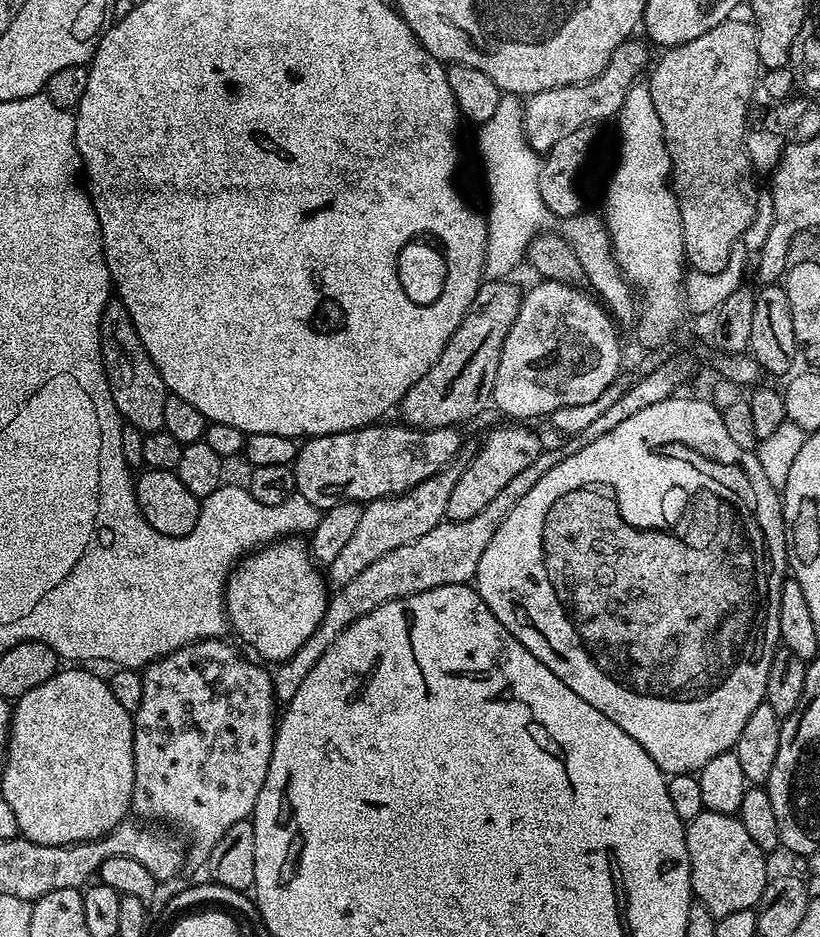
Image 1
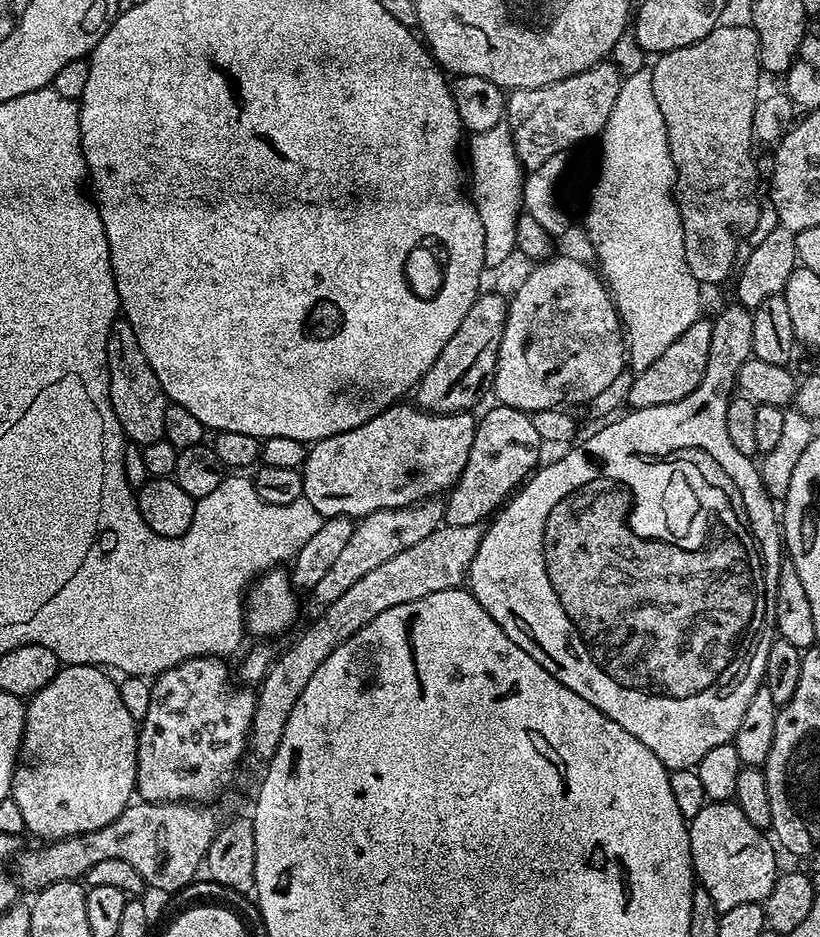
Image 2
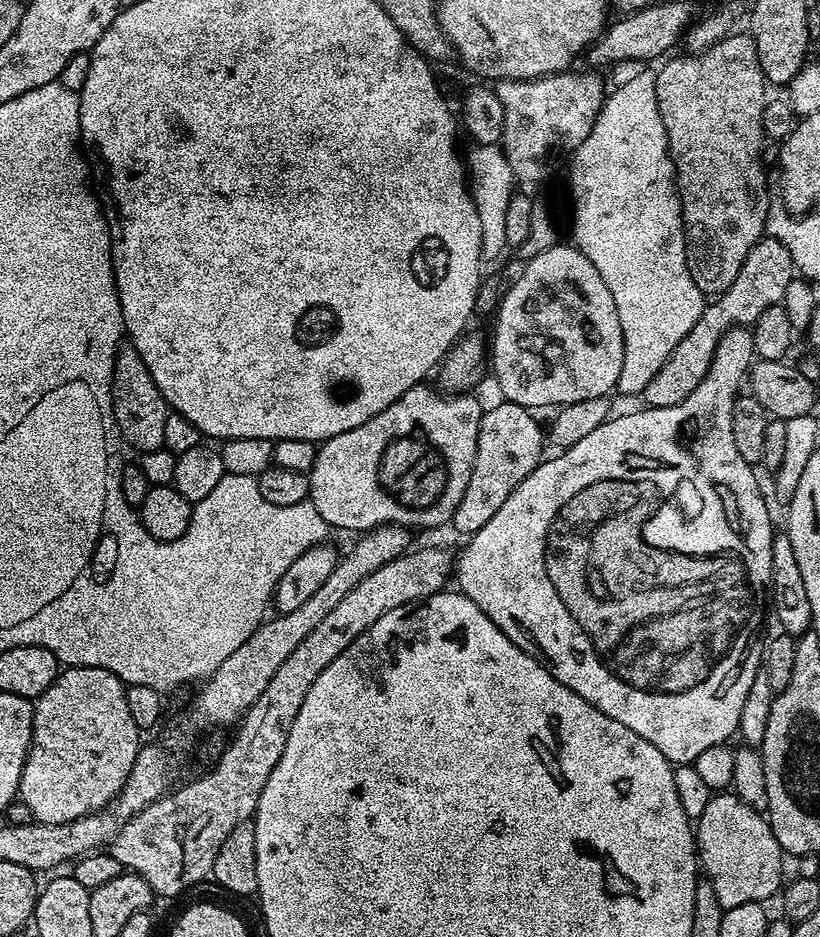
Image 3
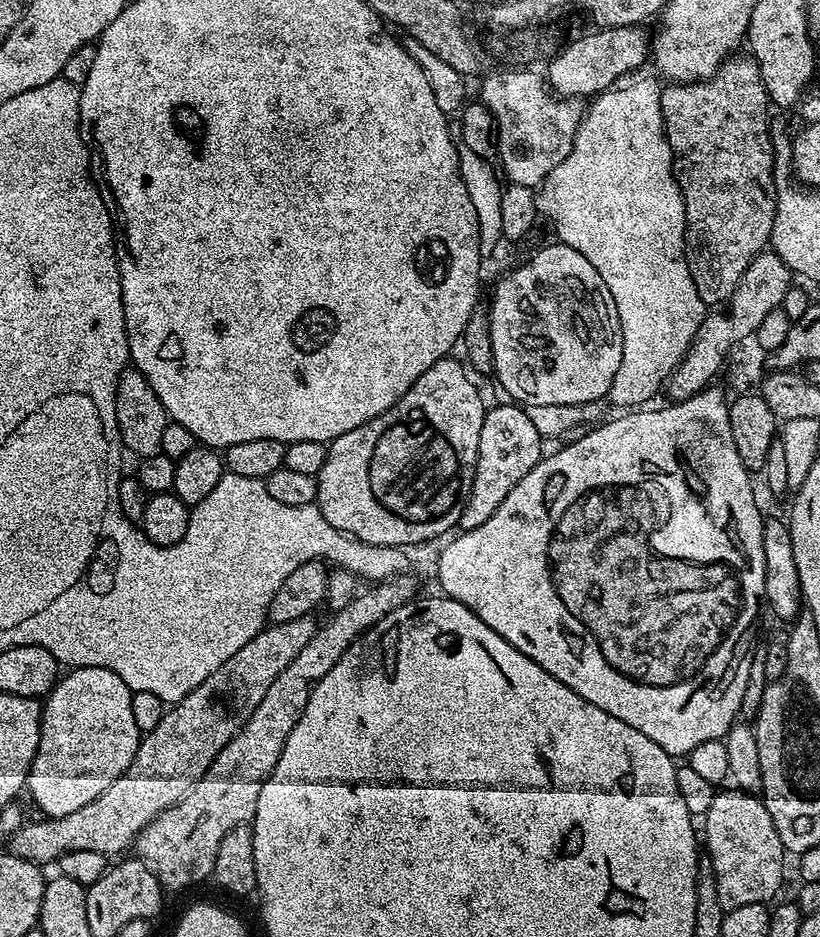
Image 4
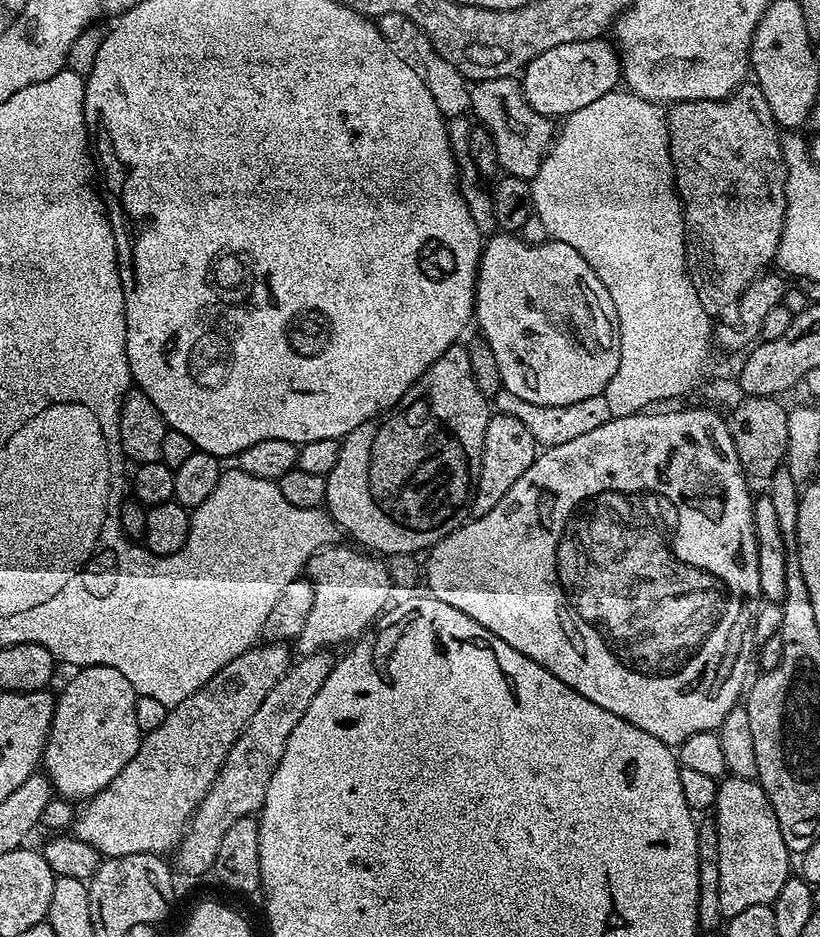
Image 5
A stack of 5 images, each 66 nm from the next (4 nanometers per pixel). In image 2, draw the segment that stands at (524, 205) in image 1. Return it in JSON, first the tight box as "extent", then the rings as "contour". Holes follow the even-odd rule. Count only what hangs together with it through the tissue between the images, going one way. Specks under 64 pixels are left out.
{"extent":[466,123,525,269],"contour":[[[507,123],[494,126],[494,130],[475,133],[466,144],[466,160],[472,163],[470,199],[476,205],[478,218],[482,218],[482,234],[486,234],[485,269],[496,268],[516,247],[516,221],[522,216],[521,196],[525,169],[516,156],[516,147]]]}

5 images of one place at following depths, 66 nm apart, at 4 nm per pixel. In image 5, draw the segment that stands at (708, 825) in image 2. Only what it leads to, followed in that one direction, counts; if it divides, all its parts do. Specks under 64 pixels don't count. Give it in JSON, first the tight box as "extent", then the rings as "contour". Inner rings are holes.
{"extent":[714,775,790,918],"contour":[[[729,775],[721,779],[719,785],[714,809],[718,834],[718,906],[722,906],[725,918],[730,918],[734,914],[742,914],[742,910],[750,906],[771,904],[778,898],[782,886],[790,875],[788,869],[790,853],[776,821],[774,806],[770,806],[766,790],[760,785],[759,779],[747,780]]]}

